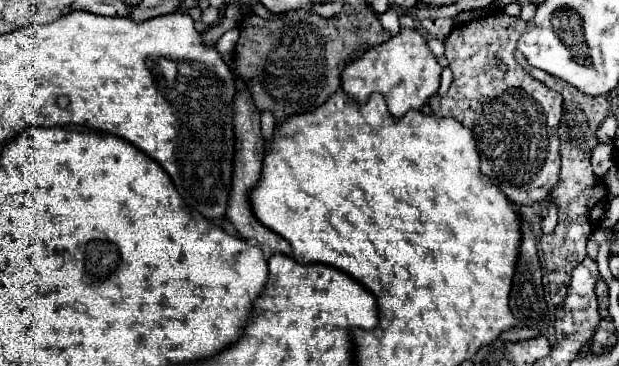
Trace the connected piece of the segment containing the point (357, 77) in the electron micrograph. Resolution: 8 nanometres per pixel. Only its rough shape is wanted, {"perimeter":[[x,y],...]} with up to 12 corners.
{"perimeter":[[417,30],[347,64],[341,88],[377,92],[403,118],[437,92],[441,66]]}

